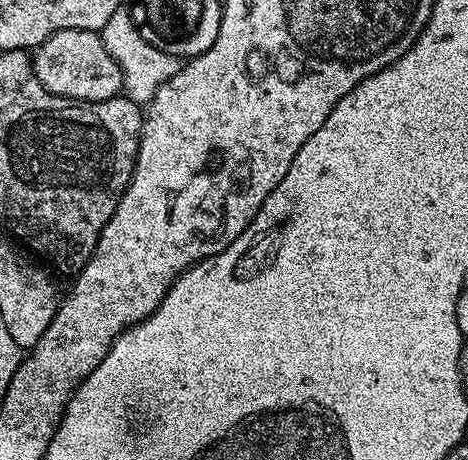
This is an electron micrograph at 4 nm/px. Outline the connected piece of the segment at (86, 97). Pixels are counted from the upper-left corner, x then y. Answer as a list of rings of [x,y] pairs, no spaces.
[[[68,28],[49,34],[33,51],[32,69],[48,92],[74,98],[77,102],[103,102],[116,98],[122,88],[120,68],[116,60],[108,56],[108,48],[104,48],[101,33],[97,30]]]

